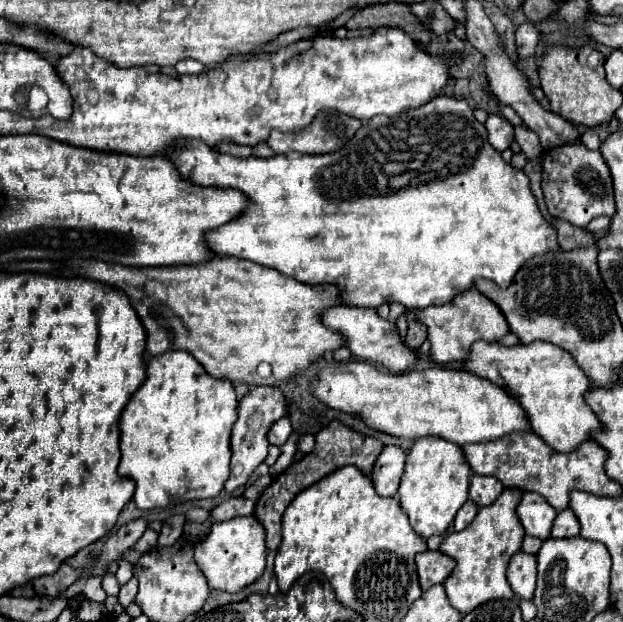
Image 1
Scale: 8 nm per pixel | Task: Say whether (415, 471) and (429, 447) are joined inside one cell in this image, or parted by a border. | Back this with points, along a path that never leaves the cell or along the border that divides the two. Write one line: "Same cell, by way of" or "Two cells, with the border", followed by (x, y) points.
Same cell, by way of (428, 465)

